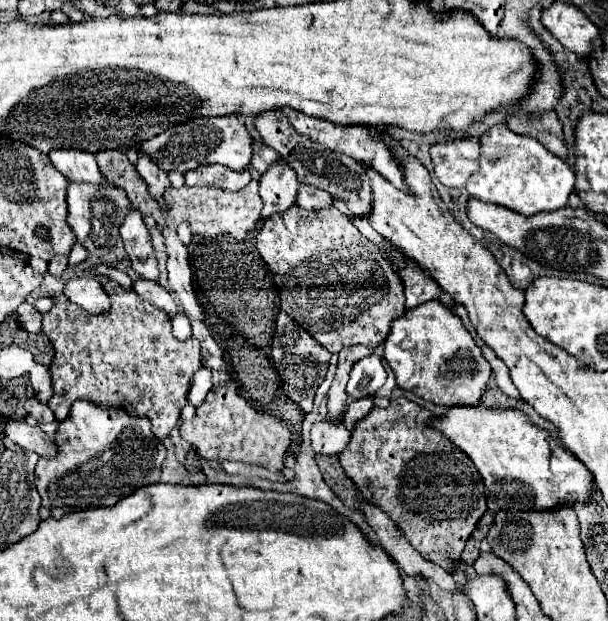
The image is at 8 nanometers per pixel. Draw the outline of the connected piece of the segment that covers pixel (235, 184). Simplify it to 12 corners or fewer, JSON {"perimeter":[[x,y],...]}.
{"perimeter":[[219,164],[185,174],[187,186],[241,190],[249,170],[229,170]]}

